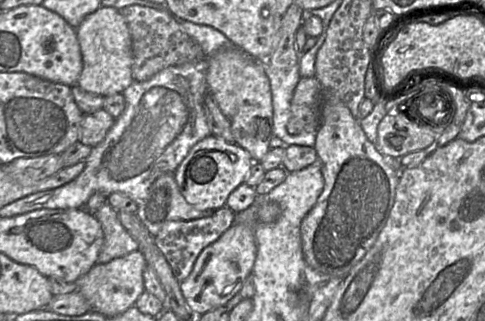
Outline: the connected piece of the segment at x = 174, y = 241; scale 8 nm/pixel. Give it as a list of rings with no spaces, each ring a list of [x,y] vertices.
[[[224,206],[203,218],[169,222],[155,237],[156,245],[165,256],[179,283],[189,277],[200,253],[219,239],[234,224],[235,215],[234,211]]]

